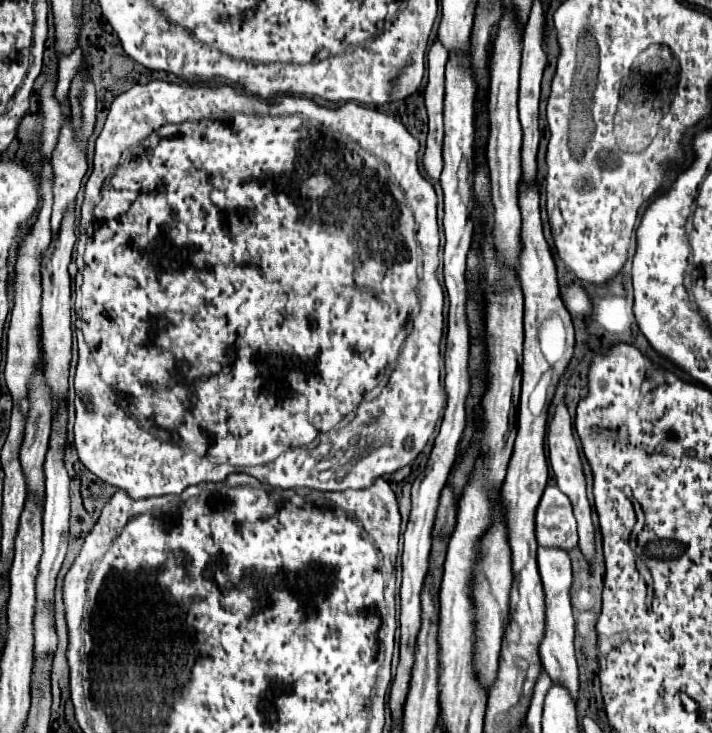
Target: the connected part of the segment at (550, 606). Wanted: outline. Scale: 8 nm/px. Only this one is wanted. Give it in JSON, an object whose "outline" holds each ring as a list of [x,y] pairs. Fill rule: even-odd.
{"outline":[[[538,547],[538,571],[546,595],[546,633],[540,641],[540,659],[548,669],[552,681],[564,681],[572,689],[572,697],[578,697],[578,667],[574,657],[574,619],[570,607],[570,587],[572,587],[572,567],[570,557],[560,547]]]}

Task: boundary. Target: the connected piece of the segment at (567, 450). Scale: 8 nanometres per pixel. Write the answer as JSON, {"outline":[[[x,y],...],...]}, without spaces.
{"outline":[[[558,403],[554,409],[554,417],[548,425],[548,451],[550,451],[550,465],[556,475],[556,485],[562,493],[566,493],[574,505],[574,517],[578,521],[578,535],[580,535],[580,549],[586,559],[592,559],[594,553],[594,527],[590,519],[590,503],[586,499],[586,481],[582,473],[582,461],[578,455],[578,447],[572,435],[572,419],[568,415],[568,409],[564,403]]]}

